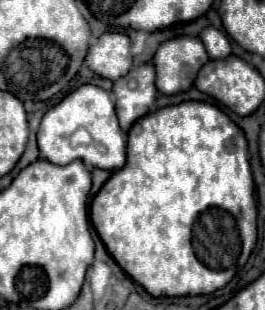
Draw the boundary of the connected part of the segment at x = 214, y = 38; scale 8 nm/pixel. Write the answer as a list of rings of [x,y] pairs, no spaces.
[[[206,27],[206,29],[200,33],[200,39],[202,39],[202,43],[206,45],[206,51],[210,53],[212,59],[228,57],[230,51],[232,51],[228,37],[226,37],[222,31],[214,29],[214,27]]]

